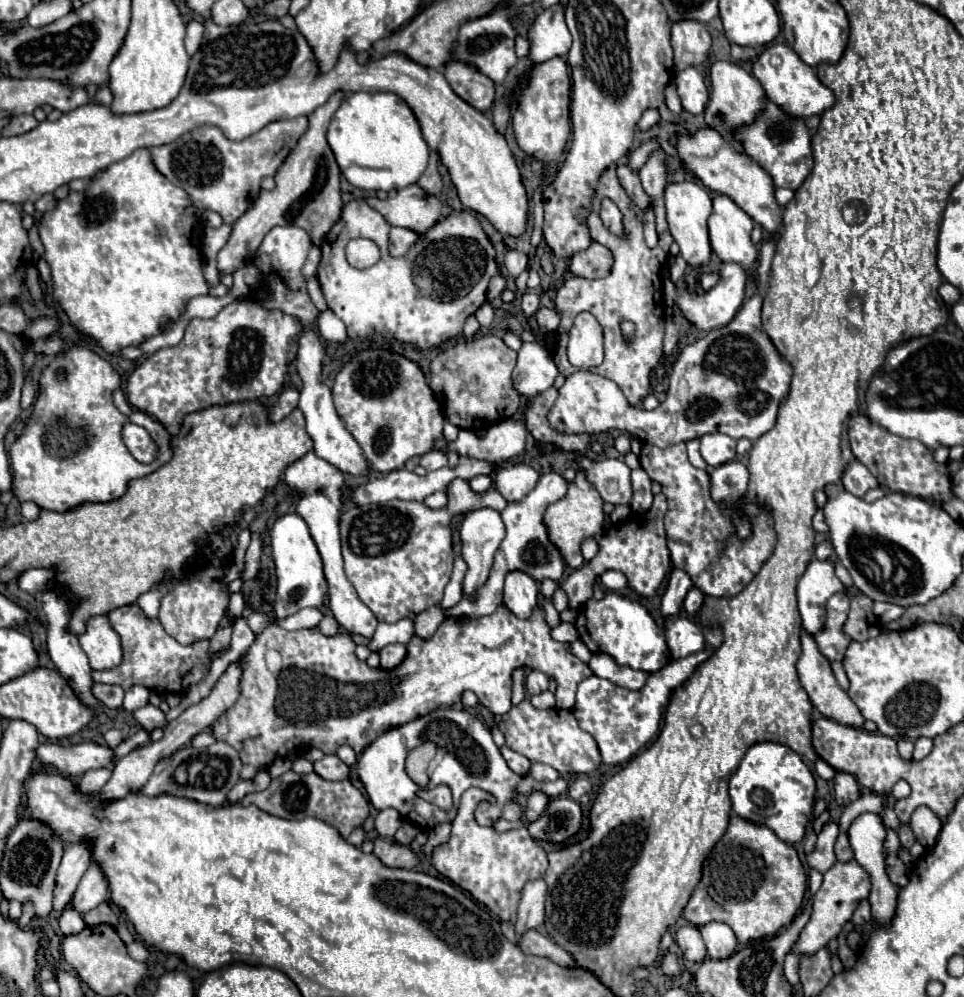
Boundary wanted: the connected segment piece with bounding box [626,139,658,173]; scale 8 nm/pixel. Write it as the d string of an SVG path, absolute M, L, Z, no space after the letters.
M650 139L650 141L642 143L638 149L630 151L630 155L628 155L628 159L626 159L626 165L628 165L634 173L638 173L638 171L642 169L642 165L646 163L650 151L654 151L656 147L658 147L658 141L656 141L656 139Z

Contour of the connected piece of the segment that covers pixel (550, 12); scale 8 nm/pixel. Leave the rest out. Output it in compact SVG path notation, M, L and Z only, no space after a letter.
M552 5L544 9L528 29L532 65L540 65L554 57L564 57L572 45L572 35L564 21L564 5Z

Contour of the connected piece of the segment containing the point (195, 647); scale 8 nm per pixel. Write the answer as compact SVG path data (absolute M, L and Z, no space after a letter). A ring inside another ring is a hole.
M136 603L114 609L108 613L112 627L118 631L124 645L124 661L112 671L94 671L96 683L120 685L130 689L132 685L144 685L160 695L164 693L184 693L190 685L200 683L208 675L208 641L198 641L192 645L180 645L172 639L160 625L158 619L148 619Z

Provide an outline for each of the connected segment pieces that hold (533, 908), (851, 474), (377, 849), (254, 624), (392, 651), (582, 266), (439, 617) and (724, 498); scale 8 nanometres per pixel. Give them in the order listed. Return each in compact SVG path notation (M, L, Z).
M534 879L528 881L522 889L522 897L520 897L520 905L518 905L518 921L516 921L516 935L520 939L520 935L528 929L536 929L538 925L544 923L544 901L546 901L546 883L542 879Z
M854 459L848 463L848 467L842 473L842 485L848 493L852 493L856 497L864 497L864 493L868 489L878 487L878 481L860 461Z
M380 837L374 839L374 855L388 867L414 869L420 863L418 855L410 847L398 845L398 843L388 843L386 839L380 839Z
M254 611L247 618L247 624L255 634L261 633L265 629L265 624L269 624L270 622L272 622L272 624L276 622L273 616L265 616L257 611Z
M392 643L380 651L380 669L394 669L406 657L406 645Z
M592 243L586 251L576 253L570 259L570 271L576 277L584 277L584 279L602 279L610 273L612 269L612 253L610 249L606 249L600 243Z
M434 605L430 609L426 609L424 613L416 615L414 619L414 631L418 637L422 639L428 639L436 633L438 625L444 621L444 613L442 613L442 607L440 605Z
M728 461L712 471L712 497L720 503L732 503L748 487L748 469L740 461Z

